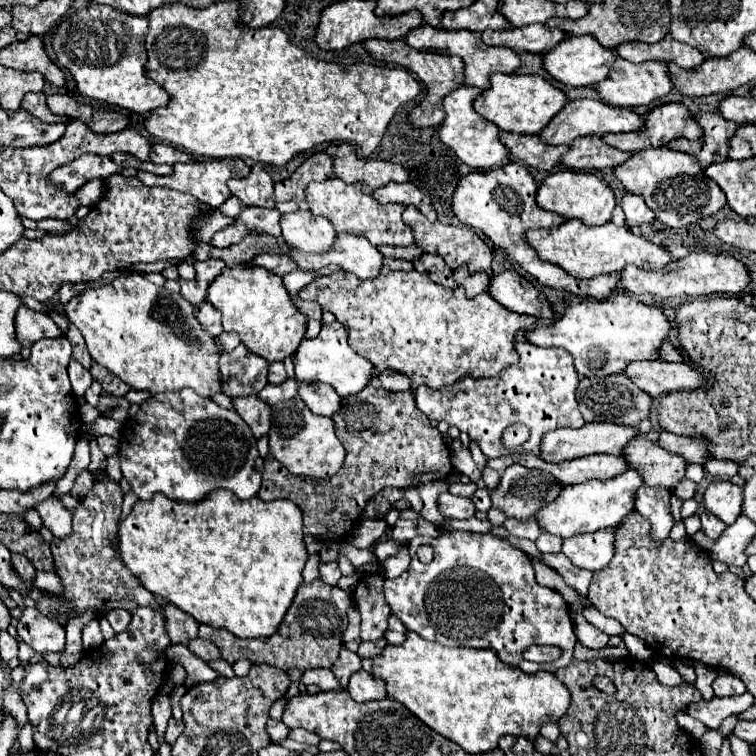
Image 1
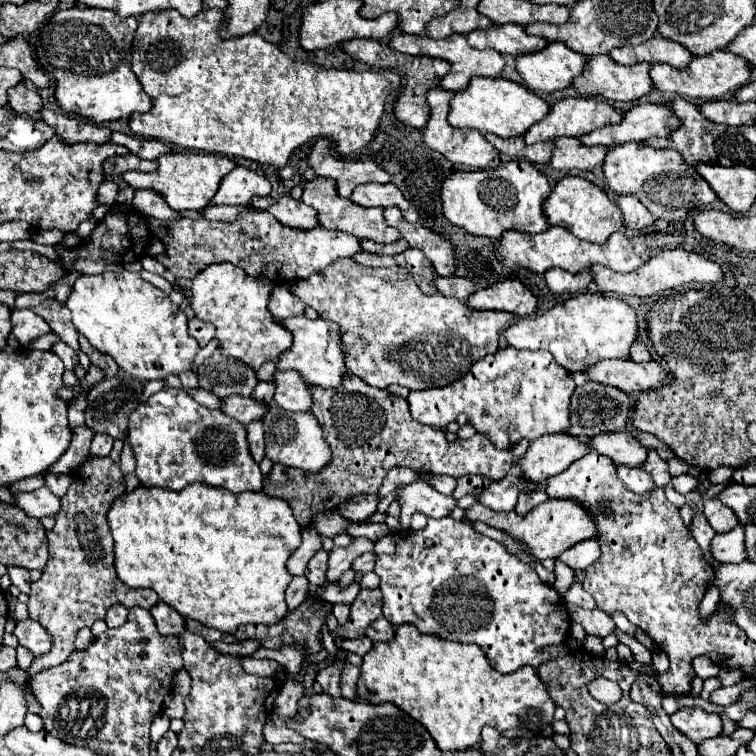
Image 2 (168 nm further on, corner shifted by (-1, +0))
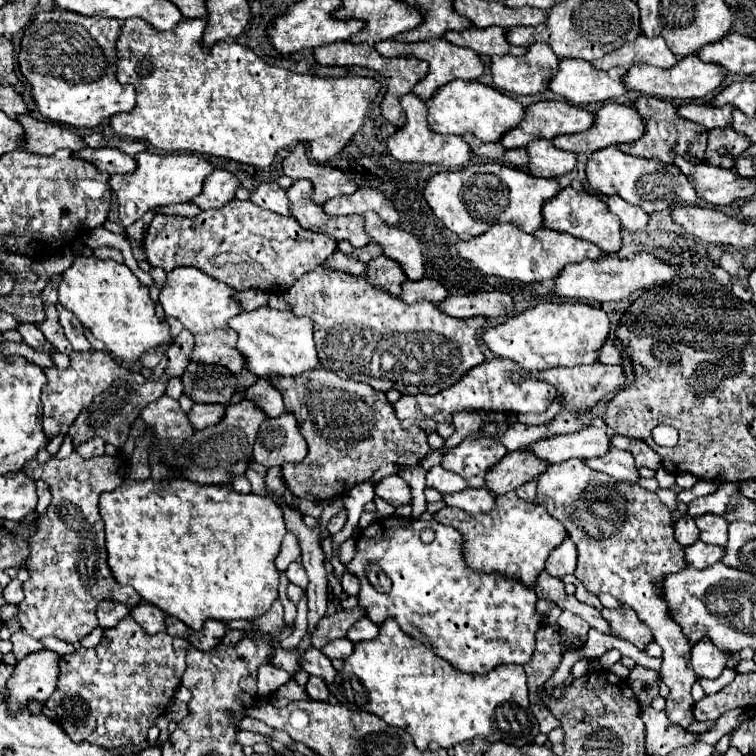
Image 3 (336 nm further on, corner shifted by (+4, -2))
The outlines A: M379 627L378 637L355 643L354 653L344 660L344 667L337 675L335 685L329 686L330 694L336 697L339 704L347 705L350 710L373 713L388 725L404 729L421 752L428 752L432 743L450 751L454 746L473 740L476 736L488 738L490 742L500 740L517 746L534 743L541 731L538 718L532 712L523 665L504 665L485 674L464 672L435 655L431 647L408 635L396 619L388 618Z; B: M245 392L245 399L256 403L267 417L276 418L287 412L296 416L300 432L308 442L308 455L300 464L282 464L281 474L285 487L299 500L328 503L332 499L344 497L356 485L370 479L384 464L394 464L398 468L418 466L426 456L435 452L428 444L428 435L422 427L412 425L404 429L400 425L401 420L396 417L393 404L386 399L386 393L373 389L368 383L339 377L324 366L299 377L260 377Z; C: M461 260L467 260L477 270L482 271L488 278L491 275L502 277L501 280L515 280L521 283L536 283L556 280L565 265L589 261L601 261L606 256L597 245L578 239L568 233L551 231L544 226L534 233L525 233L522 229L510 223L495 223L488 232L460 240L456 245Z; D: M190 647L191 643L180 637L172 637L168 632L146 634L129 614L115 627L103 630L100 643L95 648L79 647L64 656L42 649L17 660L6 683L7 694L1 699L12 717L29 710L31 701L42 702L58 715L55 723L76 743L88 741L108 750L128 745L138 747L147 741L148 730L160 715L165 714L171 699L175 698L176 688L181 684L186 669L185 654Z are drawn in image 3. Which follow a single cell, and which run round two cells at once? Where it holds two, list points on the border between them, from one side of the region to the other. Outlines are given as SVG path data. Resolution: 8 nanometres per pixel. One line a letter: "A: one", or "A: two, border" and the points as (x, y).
A: one
B: two, border (268, 379), (282, 395), (284, 408), (287, 411)
C: one
D: two, border (60, 656), (54, 689), (42, 703)

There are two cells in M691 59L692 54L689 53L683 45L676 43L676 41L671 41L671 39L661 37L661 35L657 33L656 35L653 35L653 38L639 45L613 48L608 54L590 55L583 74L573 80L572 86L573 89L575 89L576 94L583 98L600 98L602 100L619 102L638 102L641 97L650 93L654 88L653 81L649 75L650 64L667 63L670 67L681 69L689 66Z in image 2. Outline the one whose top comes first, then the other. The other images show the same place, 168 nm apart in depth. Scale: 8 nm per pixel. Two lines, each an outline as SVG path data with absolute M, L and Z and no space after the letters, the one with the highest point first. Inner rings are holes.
M658 33L639 45L613 48L608 54L619 65L667 63L676 69L689 66L692 59L692 54L683 45Z
M609 54L590 55L583 74L573 80L572 86L578 96L583 98L600 98L608 101L638 102L654 88L649 63L636 65L619 65Z

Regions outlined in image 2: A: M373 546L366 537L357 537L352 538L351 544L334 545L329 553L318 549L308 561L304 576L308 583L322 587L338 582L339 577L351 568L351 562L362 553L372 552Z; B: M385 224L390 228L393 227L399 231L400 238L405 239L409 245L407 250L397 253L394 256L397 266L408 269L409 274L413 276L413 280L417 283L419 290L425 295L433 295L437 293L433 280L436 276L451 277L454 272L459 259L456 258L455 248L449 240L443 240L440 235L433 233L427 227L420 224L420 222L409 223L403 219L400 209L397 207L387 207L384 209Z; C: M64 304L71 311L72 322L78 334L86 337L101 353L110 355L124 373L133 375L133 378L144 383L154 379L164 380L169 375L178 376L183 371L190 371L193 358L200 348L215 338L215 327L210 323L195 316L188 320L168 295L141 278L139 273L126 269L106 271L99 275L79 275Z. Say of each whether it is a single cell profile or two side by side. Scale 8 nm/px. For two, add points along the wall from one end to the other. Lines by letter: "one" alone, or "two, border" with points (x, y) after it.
A: two, border (328, 553), (325, 580), (322, 585)
B: two, border (409, 248), (417, 248), (432, 265), (436, 275)
C: two, border (188, 320), (188, 334), (200, 347)

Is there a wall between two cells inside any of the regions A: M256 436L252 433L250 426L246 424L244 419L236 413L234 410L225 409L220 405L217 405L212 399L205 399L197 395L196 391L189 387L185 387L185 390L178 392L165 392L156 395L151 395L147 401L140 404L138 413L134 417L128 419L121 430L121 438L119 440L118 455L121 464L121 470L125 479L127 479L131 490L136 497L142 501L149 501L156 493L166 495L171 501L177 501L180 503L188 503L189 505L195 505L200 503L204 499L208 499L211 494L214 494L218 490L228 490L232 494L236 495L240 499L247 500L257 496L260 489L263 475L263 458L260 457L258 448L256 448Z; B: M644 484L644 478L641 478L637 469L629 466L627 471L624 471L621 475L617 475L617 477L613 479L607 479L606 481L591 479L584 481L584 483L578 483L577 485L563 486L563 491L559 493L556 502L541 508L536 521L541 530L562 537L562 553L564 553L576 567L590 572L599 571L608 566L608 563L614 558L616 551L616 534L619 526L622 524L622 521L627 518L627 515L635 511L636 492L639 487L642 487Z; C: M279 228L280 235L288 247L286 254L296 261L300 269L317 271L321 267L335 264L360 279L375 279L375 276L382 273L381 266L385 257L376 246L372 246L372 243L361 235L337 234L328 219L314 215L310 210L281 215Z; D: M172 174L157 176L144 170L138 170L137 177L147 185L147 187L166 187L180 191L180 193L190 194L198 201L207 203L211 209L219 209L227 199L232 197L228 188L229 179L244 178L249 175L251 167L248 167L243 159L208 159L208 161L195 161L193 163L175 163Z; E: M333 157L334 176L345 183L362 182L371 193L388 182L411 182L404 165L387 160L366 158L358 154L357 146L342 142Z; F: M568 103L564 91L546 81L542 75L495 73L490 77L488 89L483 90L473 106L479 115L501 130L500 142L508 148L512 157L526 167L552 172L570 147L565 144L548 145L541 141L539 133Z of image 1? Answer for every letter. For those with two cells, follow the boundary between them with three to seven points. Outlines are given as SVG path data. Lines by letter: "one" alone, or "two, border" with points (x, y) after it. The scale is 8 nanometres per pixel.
A: one
B: two, border (618, 526), (605, 526), (598, 530), (574, 534), (563, 540)
C: two, border (337, 234), (331, 249), (324, 253), (311, 253), (291, 247), (288, 248)
D: one
E: one
F: two, border (501, 132), (520, 133), (538, 134)

